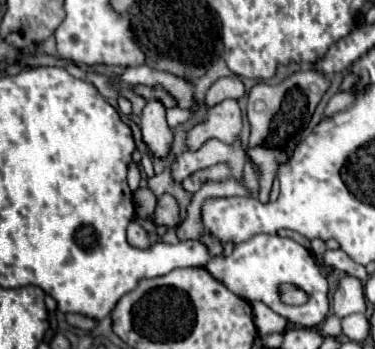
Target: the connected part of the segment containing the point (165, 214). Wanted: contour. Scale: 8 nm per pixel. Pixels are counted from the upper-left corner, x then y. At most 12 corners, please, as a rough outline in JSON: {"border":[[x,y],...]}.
{"border":[[165,193],[157,199],[155,219],[179,225],[179,203]]}

